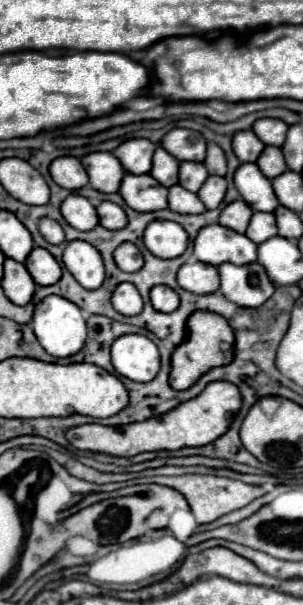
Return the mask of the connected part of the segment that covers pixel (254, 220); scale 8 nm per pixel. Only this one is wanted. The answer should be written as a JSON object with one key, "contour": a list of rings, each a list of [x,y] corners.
{"contour":[[[253,213],[245,235],[257,245],[267,241],[269,237],[275,237],[277,235],[277,225],[275,225],[273,213]]]}

